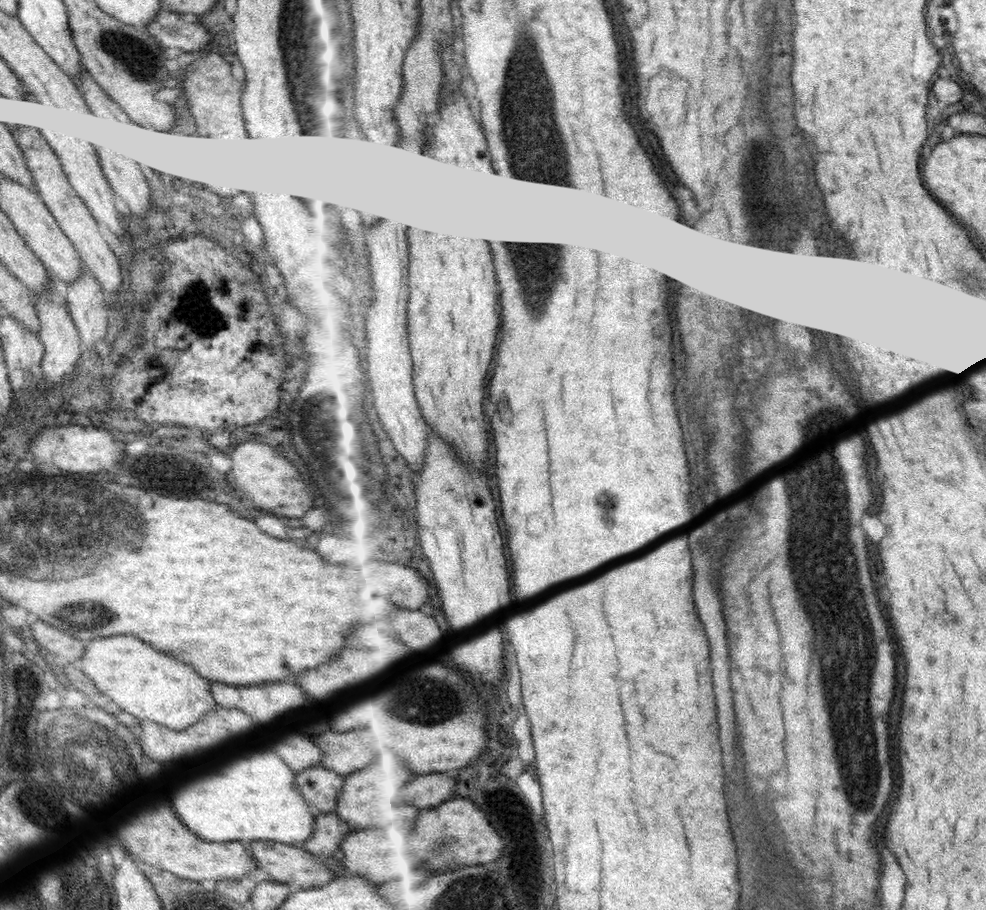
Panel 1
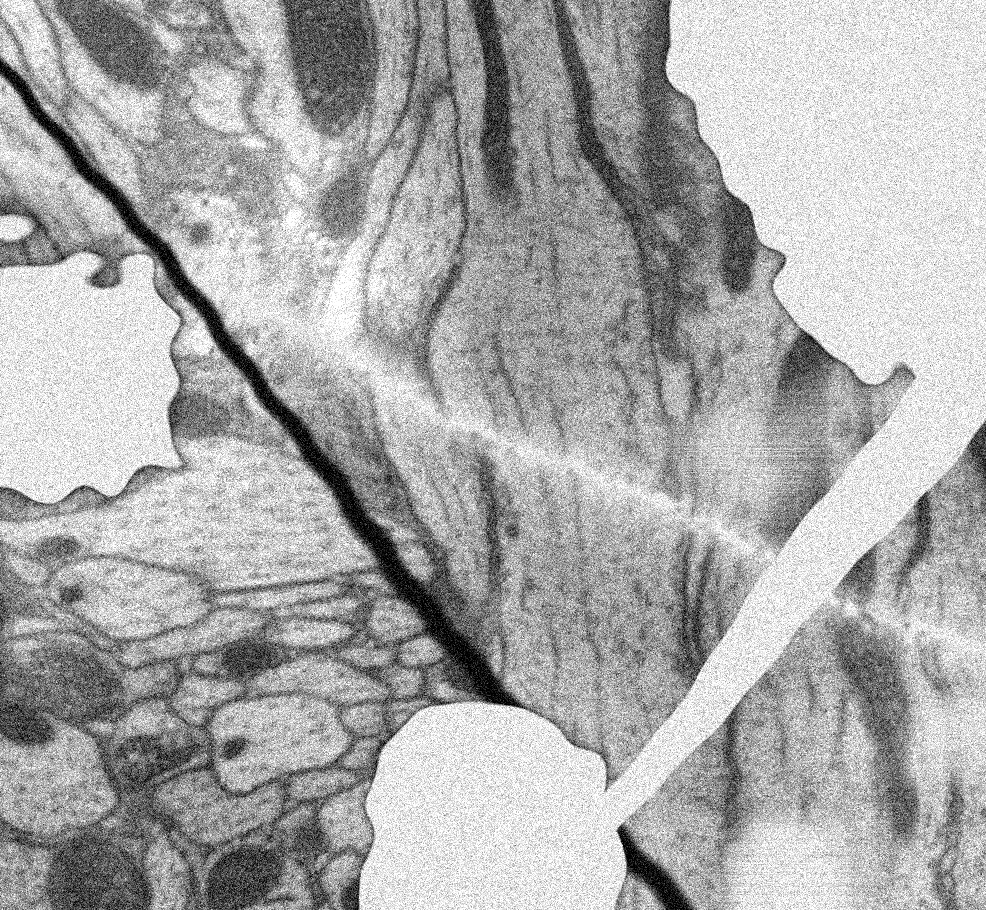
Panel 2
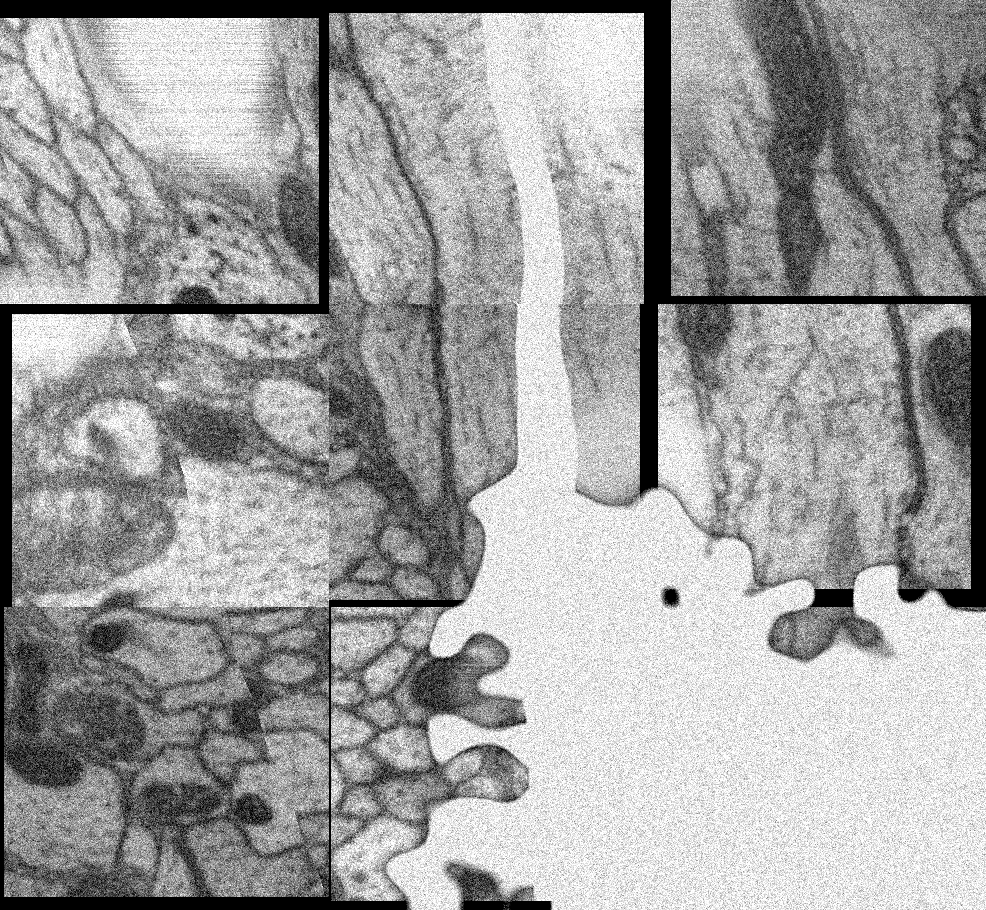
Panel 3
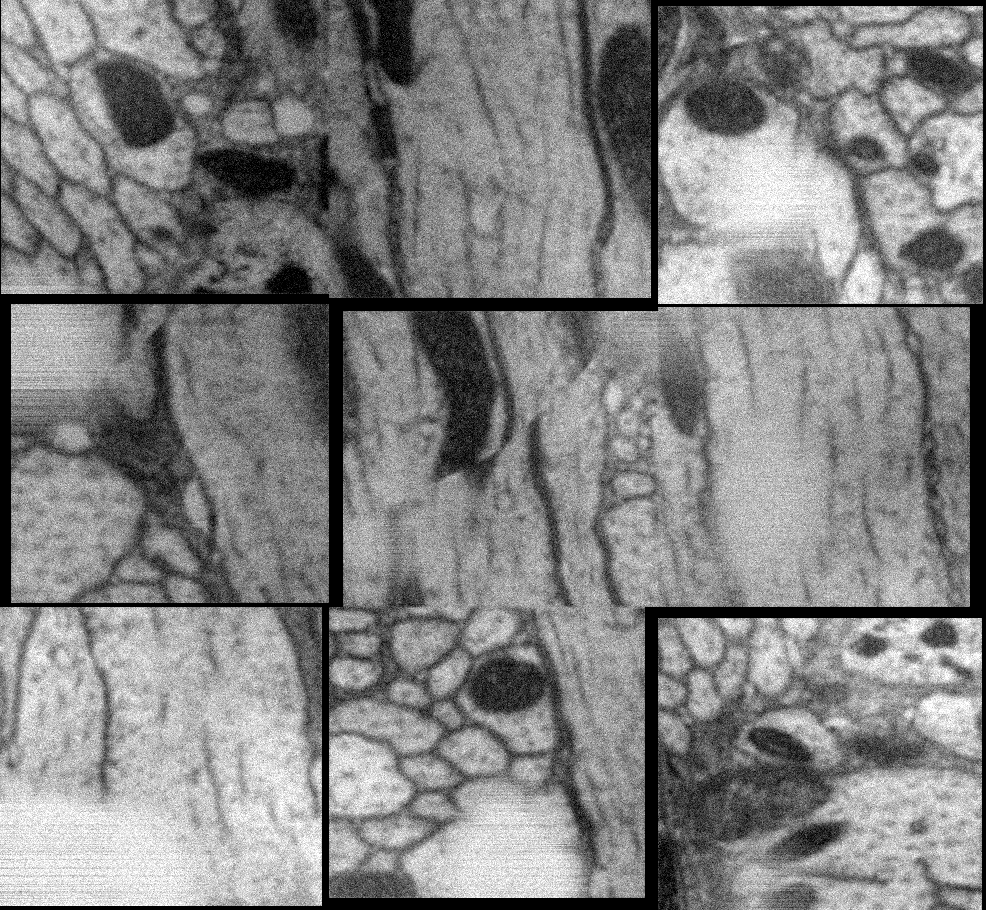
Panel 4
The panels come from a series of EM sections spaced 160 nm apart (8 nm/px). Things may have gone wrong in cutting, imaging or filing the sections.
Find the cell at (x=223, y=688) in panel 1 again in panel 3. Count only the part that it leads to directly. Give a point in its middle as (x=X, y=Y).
(x=263, y=623)

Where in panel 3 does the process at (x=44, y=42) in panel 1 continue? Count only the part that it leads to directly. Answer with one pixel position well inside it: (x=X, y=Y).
(x=49, y=56)

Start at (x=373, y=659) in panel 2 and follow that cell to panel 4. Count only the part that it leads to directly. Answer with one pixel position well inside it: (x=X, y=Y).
(x=406, y=693)

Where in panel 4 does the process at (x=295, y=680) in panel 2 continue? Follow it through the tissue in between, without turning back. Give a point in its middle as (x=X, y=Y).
(x=409, y=732)

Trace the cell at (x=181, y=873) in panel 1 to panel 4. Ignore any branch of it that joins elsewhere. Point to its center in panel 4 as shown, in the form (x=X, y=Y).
(x=900, y=216)

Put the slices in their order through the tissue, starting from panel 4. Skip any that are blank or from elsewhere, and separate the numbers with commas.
4, 3, 2, 1

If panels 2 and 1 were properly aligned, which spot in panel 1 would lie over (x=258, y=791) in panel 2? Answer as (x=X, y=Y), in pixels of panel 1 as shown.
(x=242, y=848)

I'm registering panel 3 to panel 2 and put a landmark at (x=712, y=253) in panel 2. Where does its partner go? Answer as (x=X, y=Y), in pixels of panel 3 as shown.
(x=780, y=259)

